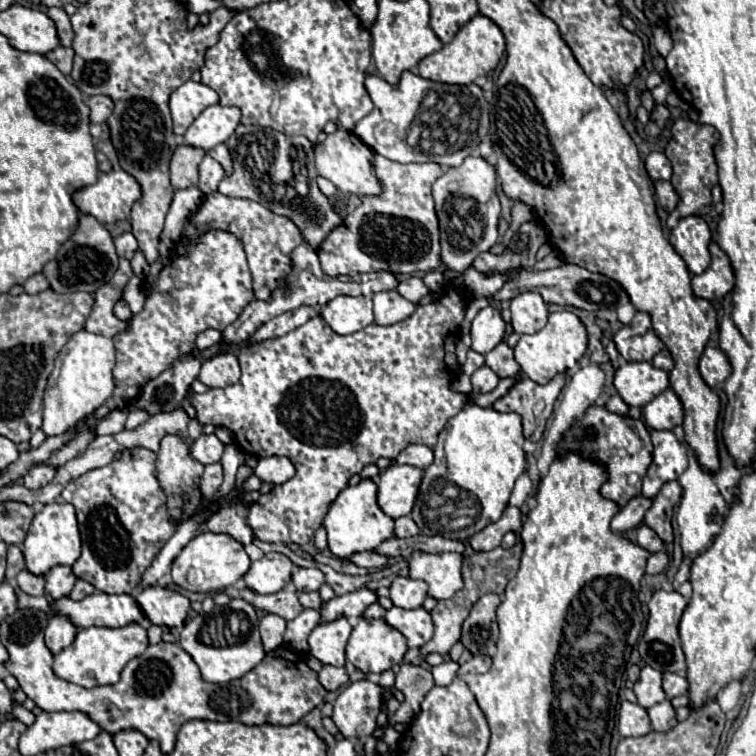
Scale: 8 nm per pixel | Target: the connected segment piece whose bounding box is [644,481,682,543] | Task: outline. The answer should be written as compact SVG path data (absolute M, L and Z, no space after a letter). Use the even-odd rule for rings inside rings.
M678 481L666 483L660 493L654 497L654 505L646 511L644 523L664 541L672 543L674 541L674 529L672 529L672 513L678 501L682 499L682 487Z

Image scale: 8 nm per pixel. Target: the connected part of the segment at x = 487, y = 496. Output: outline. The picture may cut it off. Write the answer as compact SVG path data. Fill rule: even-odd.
M470 403L466 409L454 415L438 435L438 443L434 447L434 461L430 467L424 469L424 479L418 491L416 505L412 509L412 519L420 527L420 533L466 541L474 533L482 531L486 525L498 521L508 505L514 481L526 471L522 445L524 445L524 435L518 413L500 413L494 411L492 407L482 409Z

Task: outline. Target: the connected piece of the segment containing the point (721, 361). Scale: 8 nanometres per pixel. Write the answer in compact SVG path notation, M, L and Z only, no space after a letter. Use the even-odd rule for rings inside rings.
M708 341L706 349L700 357L700 373L702 373L702 379L712 389L722 385L730 377L732 367L730 367L730 361L728 361L726 353L718 347L718 341Z

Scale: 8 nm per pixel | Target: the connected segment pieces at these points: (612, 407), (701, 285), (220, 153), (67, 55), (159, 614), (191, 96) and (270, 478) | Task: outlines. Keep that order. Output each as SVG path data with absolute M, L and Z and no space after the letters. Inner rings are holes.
M614 395L614 397L610 397L610 401L606 403L606 409L610 411L610 413L616 413L616 415L628 415L628 405L624 403L624 399L620 397L620 395Z
M710 243L712 263L702 275L692 277L692 289L702 299L722 299L734 287L734 271L726 253L716 245Z
M218 145L218 147L214 147L212 151L208 151L208 155L212 155L212 157L222 165L222 169L226 171L226 175L232 175L232 173L234 173L232 157L230 157L230 153L228 153L226 145Z
M58 47L58 49L50 51L46 57L48 57L64 75L70 75L72 63L74 63L74 51L72 51L72 49L68 49L68 47Z
M162 587L142 589L136 593L136 603L148 621L158 627L182 627L190 611L188 597Z
M186 81L170 95L174 133L184 135L190 123L210 105L218 103L218 93L204 83Z
M264 457L254 467L254 475L272 485L282 485L294 477L294 465L286 457Z

